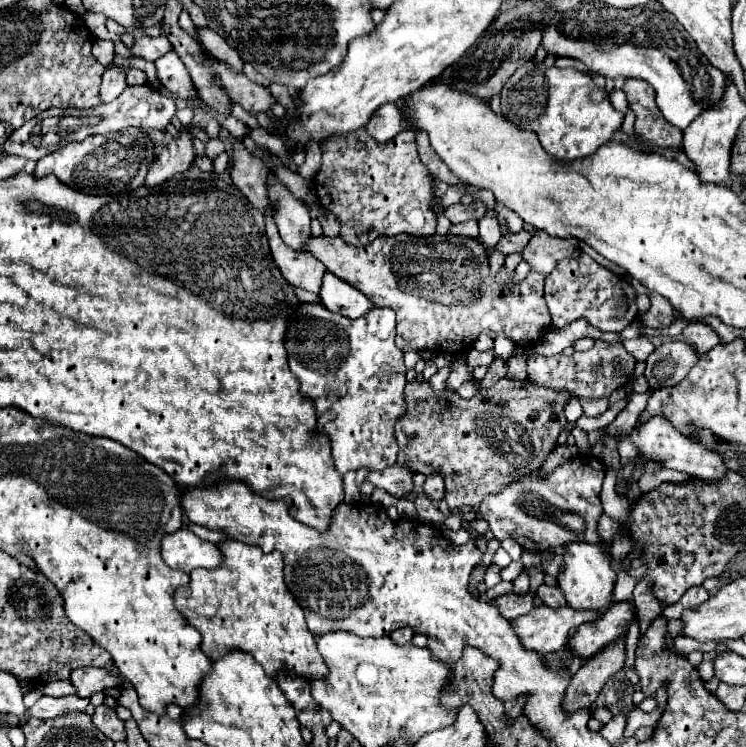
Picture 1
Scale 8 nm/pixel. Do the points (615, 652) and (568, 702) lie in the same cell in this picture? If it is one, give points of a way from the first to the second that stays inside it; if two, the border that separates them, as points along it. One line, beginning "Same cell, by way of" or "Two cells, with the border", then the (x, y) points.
Same cell, by way of (589, 669)

